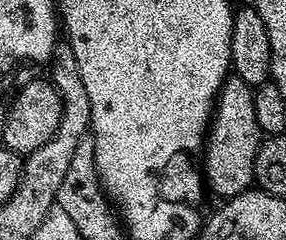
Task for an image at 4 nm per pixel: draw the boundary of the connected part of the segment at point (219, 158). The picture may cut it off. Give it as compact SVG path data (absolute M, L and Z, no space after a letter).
M229 74L224 80L220 95L216 99L216 110L208 128L206 142L202 148L202 171L206 183L221 200L233 199L254 183L254 157L258 157L258 145L262 132L258 117L254 113L254 88L242 77Z

